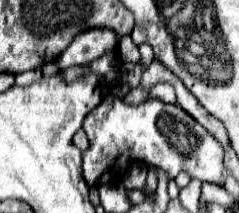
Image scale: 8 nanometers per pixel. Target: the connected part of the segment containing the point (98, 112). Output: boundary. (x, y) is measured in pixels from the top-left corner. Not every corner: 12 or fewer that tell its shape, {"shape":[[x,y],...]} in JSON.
{"shape":[[109,94],[83,122],[87,186],[143,162],[223,186],[223,148],[179,106]]}

